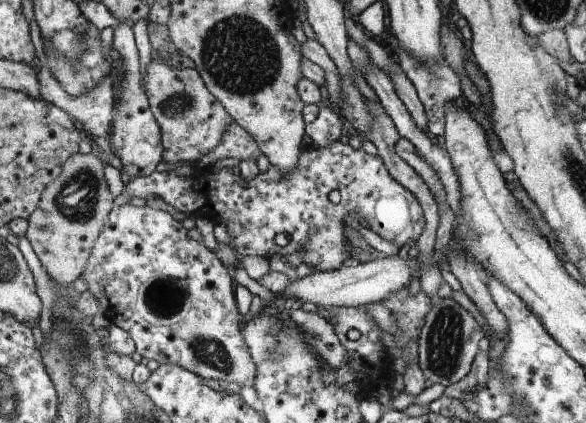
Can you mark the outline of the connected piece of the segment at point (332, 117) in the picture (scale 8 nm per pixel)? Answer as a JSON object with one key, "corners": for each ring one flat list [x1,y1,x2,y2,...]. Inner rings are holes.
{"corners":[[320,106,318,118,306,125,306,135,312,139,312,145,320,149,330,147,348,131,347,122,328,107]]}

